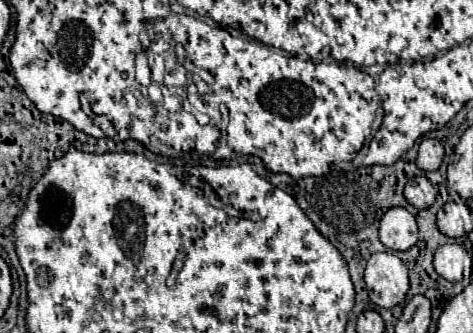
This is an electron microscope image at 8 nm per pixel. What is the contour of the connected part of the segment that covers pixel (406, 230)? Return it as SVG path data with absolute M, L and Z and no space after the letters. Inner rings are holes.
M389 208L379 222L379 240L389 250L407 250L417 242L415 216L405 208Z

